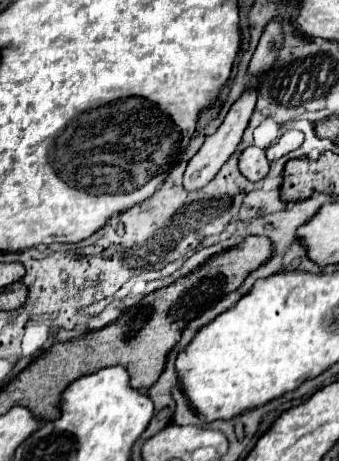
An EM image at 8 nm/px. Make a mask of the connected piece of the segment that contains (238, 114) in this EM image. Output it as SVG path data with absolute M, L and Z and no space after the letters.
M251 87L251 89L245 89L243 95L231 105L231 109L229 109L225 121L221 123L221 127L219 127L213 135L209 135L209 137L205 139L203 147L195 153L195 157L189 161L189 165L187 165L187 169L185 169L183 187L185 187L187 191L197 191L197 189L205 187L205 185L219 173L219 169L223 167L223 163L233 155L233 151L237 149L237 145L239 145L239 141L241 141L241 135L243 135L243 131L245 131L245 127L247 127L247 123L249 123L249 119L251 119L251 113L253 113L253 109L255 109L255 101L257 101L257 89L255 89L255 91L253 91L253 87Z

